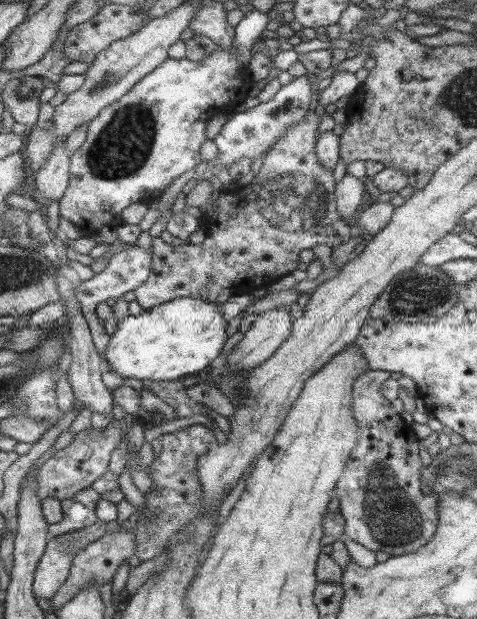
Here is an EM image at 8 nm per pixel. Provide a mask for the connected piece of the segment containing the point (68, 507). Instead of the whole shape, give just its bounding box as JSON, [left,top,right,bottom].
[50,487,101,536]

